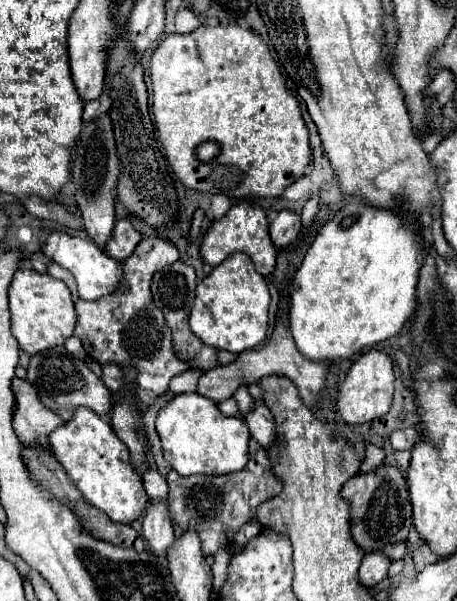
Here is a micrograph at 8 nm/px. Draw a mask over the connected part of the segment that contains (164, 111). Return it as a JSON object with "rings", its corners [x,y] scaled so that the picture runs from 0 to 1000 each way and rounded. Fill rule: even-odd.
{"rings":[[[510,40],[510,43],[440,43],[414,57],[370,57],[330,93],[330,133],[335,133],[335,193],[344,203],[344,216],[348,216],[348,233],[361,246],[361,260],[365,260],[370,273],[379,276],[387,296],[409,313],[435,316],[435,319],[457,319],[457,323],[497,323],[505,329],[540,329],[540,326],[584,329],[584,326],[615,326],[632,306],[641,306],[650,296],[659,296],[667,290],[667,280],[681,270],[681,250],[676,250],[676,216],[659,196],[654,170],[624,146],[624,130],[611,120],[611,110],[593,97],[593,87],[580,77],[575,63],[567,57],[558,57],[554,50],[536,50],[536,47]],[[449,236],[466,236],[475,243],[475,256],[462,260],[453,270],[444,270],[431,260],[431,253],[440,250],[440,243]]]}

